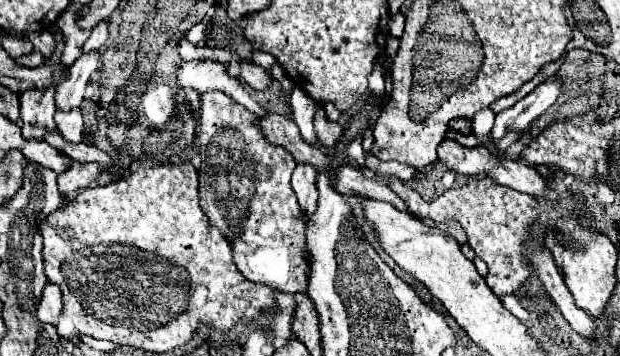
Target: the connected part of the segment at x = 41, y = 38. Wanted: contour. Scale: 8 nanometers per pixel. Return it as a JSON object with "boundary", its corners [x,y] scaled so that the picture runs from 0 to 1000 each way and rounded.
{"boundary":[[[58,93],[58,98],[39,98],[35,110],[45,110],[52,126],[55,126],[55,138],[61,138],[71,160],[81,160],[84,149],[87,149],[87,126],[90,126],[90,115],[84,110],[84,98],[81,93]]]}

